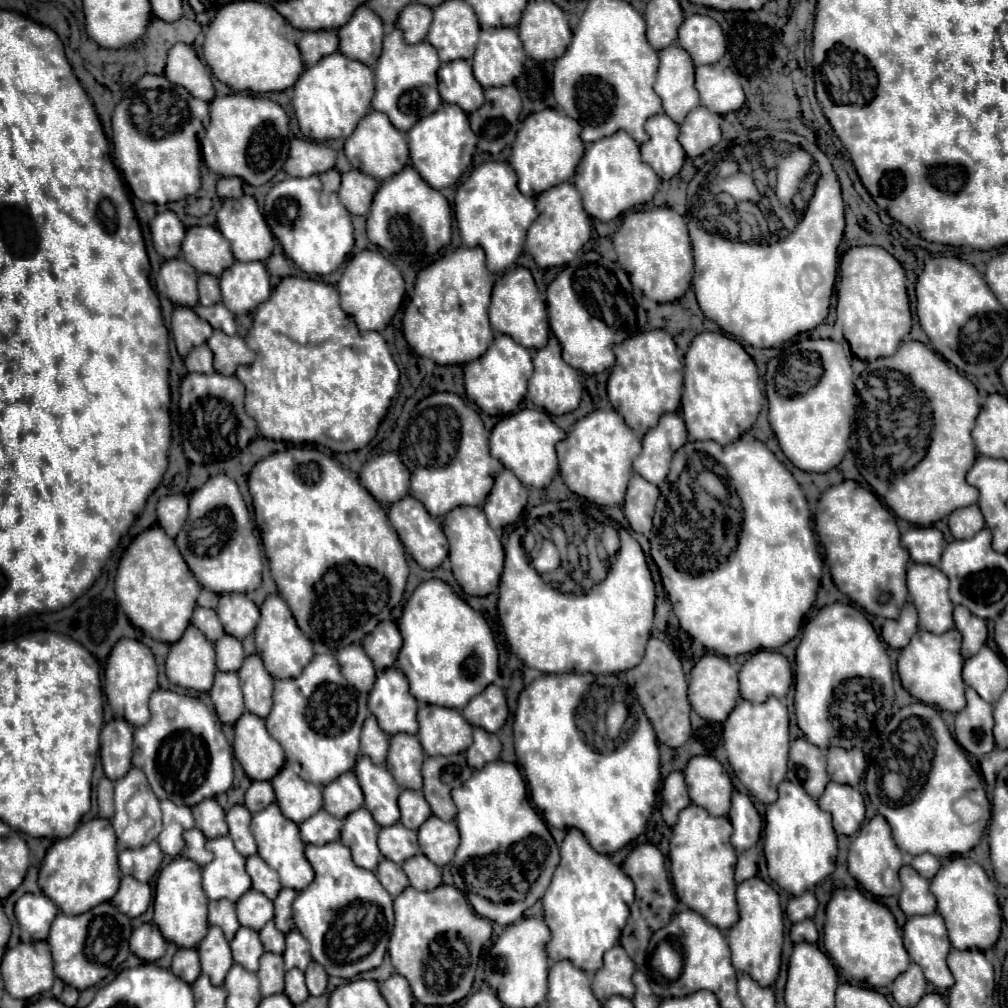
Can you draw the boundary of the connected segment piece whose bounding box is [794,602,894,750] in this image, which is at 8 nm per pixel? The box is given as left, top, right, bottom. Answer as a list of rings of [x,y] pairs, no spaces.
[[[828,604],[806,622],[800,644],[796,648],[796,722],[804,736],[818,748],[826,750],[832,738],[832,724],[828,720],[832,688],[842,680],[858,676],[876,680],[884,688],[884,700],[888,700],[888,696],[894,696],[892,666],[886,644],[880,640],[872,624],[852,604]]]

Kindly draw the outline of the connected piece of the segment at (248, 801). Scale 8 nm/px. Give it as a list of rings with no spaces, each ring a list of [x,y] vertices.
[[[252,782],[250,788],[246,790],[244,806],[246,806],[252,814],[256,814],[256,812],[264,810],[270,802],[274,802],[272,784],[270,784],[270,782]]]

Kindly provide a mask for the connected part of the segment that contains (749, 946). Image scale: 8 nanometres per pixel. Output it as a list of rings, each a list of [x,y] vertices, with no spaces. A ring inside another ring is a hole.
[[[754,876],[744,880],[736,888],[736,900],[740,910],[740,920],[728,932],[728,946],[732,950],[732,964],[736,970],[750,974],[758,984],[772,986],[780,972],[780,954],[782,954],[782,908],[778,892],[766,884],[762,878]]]

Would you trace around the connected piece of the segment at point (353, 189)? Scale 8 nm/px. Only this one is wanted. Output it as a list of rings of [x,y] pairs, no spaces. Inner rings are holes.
[[[348,170],[342,174],[338,198],[350,214],[366,214],[378,186],[380,182],[372,180],[372,176],[364,176],[360,170]]]

